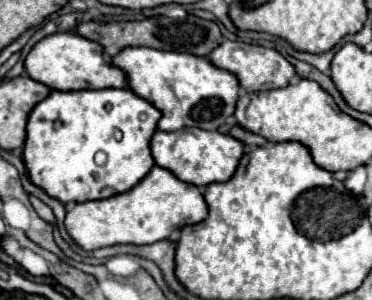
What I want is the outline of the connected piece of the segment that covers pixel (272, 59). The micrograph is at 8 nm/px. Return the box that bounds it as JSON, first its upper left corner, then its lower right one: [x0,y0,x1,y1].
[211,41,297,91]

